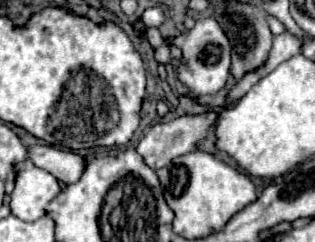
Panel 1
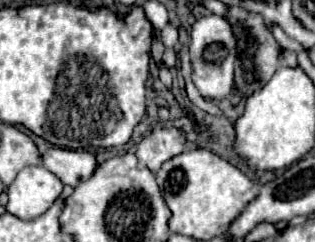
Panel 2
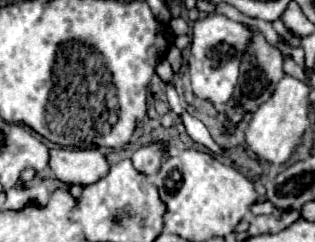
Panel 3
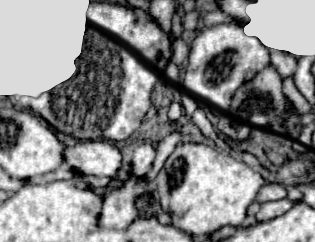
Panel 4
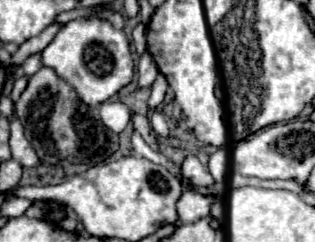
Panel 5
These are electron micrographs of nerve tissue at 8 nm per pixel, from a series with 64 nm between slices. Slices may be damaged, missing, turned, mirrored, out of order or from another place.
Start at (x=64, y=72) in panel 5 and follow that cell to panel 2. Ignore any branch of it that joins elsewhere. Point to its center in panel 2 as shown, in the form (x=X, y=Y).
(x=212, y=40)

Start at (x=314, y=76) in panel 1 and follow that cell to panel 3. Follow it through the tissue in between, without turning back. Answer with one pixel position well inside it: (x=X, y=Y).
(x=278, y=127)

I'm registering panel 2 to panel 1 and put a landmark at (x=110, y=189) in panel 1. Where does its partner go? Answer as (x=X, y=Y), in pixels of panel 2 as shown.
(x=110, y=189)

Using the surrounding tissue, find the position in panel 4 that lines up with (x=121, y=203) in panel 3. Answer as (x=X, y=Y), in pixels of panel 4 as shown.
(x=124, y=197)

